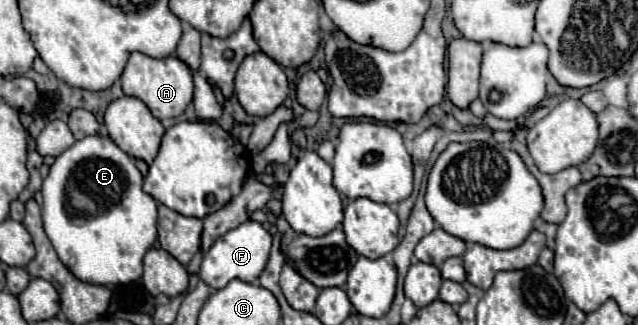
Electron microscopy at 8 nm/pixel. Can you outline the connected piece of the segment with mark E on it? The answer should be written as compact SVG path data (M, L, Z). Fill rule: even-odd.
M87 136L77 140L63 156L57 156L49 176L43 180L43 224L45 232L69 272L89 284L131 284L141 278L143 256L157 238L157 204L141 190L143 176L133 160L109 138Z

